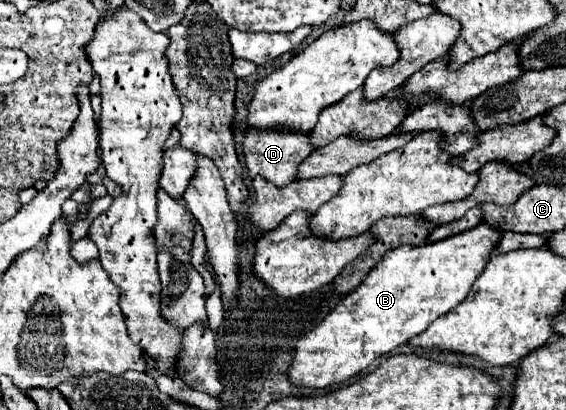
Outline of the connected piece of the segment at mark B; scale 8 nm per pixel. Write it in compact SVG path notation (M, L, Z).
M481 223L475 229L447 237L437 243L419 247L397 247L387 251L377 263L377 267L373 267L373 271L365 275L359 287L355 287L345 299L341 299L339 305L315 329L305 333L297 341L287 371L289 383L293 383L295 387L325 389L329 385L349 379L351 375L361 373L379 355L385 355L399 345L405 345L411 337L425 331L439 315L451 311L467 297L473 279L477 279L477 275L485 267L485 259L489 259L489 251L497 245L497 239L499 231L489 227L487 223Z

